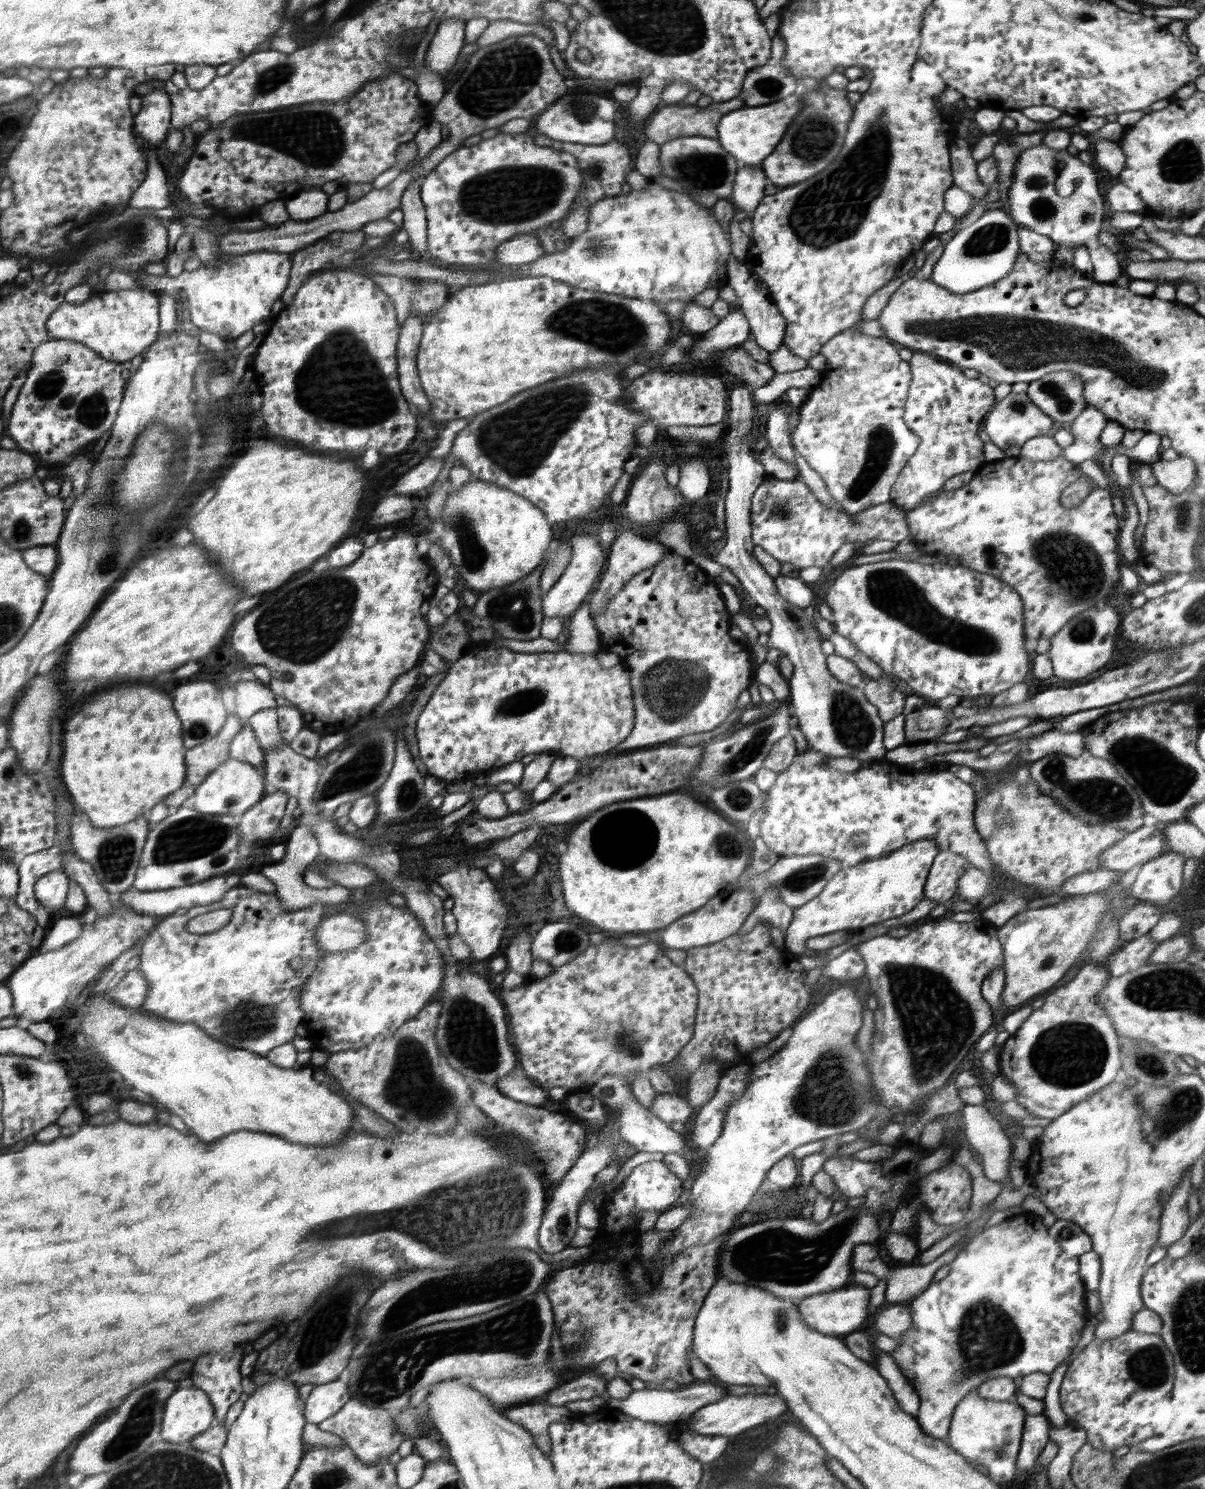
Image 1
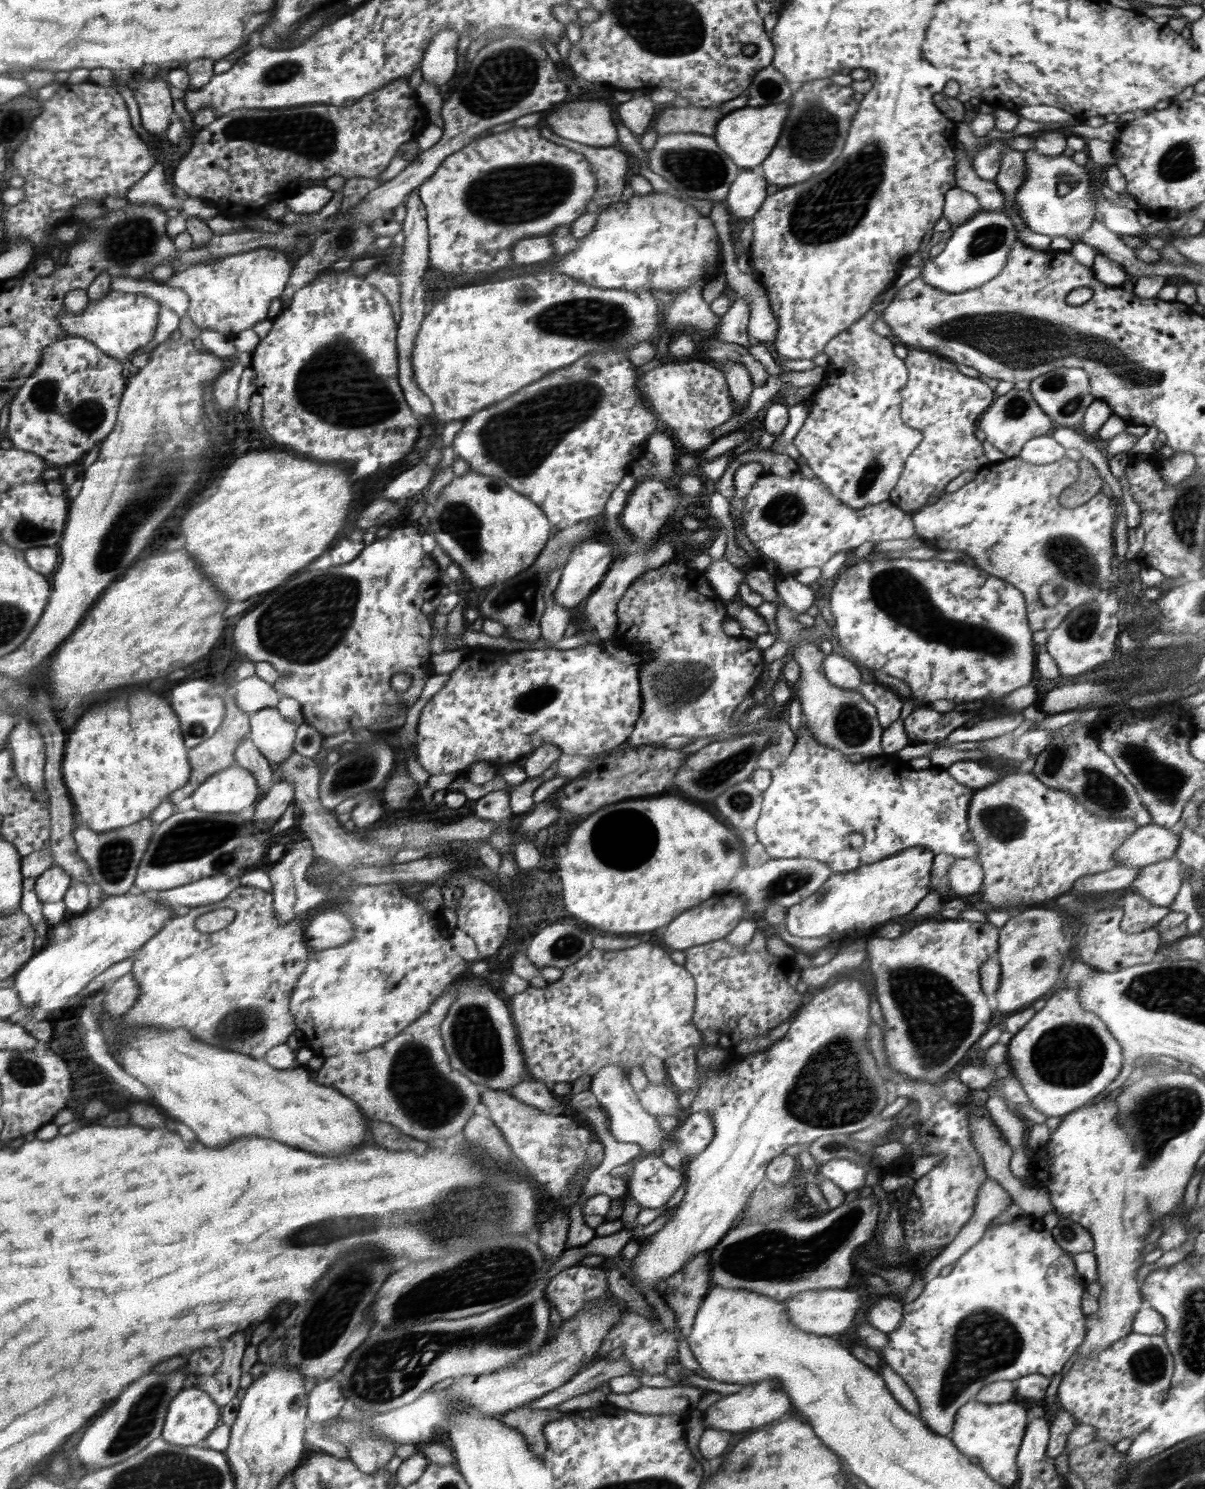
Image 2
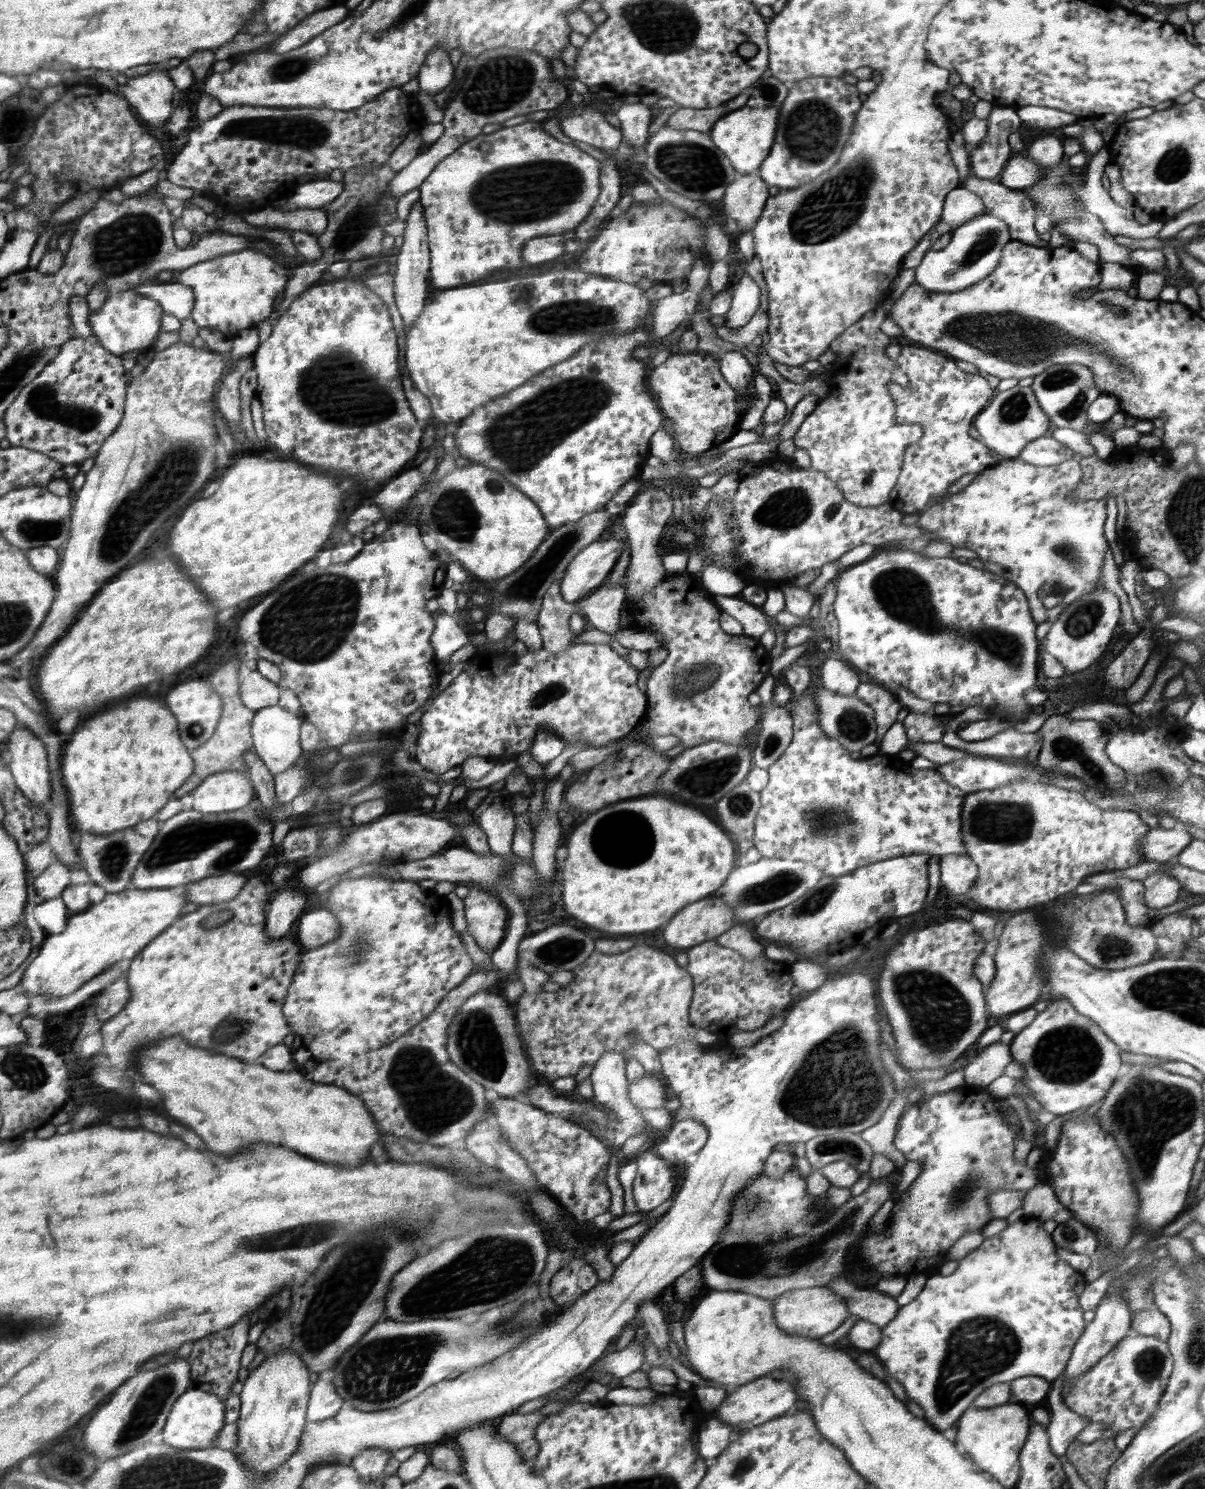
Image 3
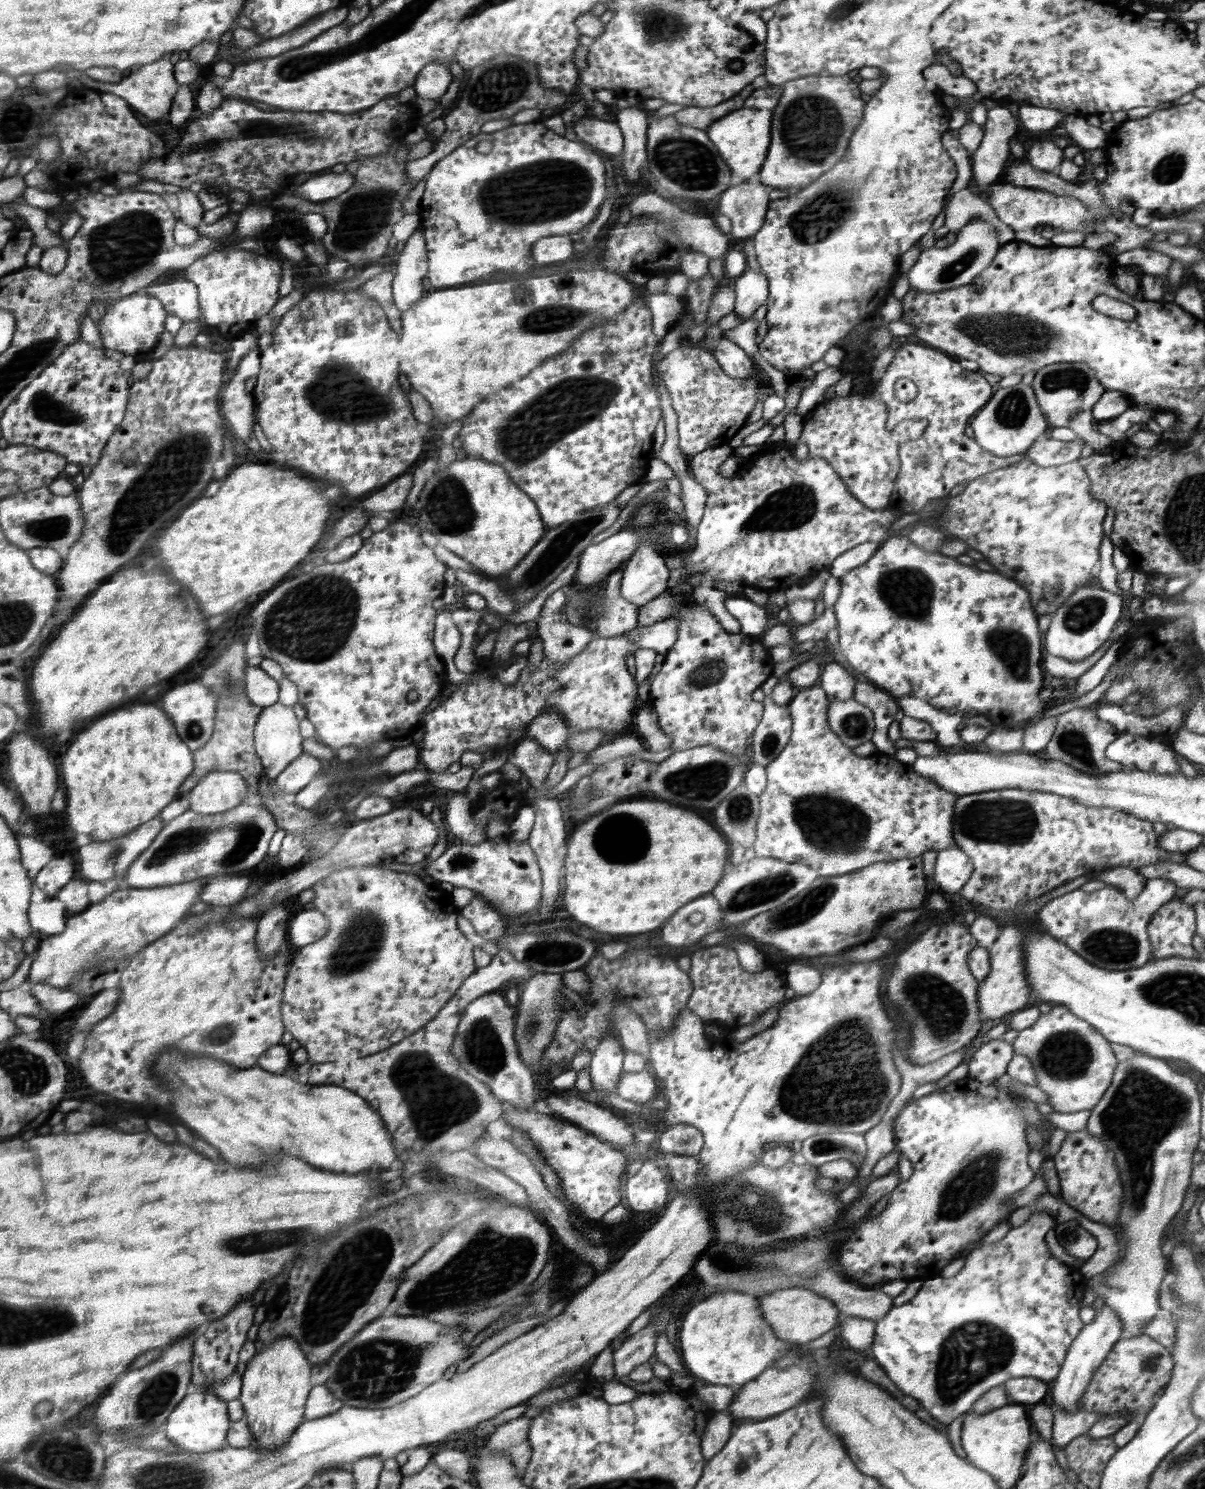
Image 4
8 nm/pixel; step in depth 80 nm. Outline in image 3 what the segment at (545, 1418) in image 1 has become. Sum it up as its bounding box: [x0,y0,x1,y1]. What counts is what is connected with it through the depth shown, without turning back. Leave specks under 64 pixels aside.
[496,1411,546,1462]

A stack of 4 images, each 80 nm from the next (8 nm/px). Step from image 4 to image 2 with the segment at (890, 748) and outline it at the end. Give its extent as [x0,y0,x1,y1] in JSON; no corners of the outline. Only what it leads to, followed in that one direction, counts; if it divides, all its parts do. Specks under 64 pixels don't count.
[859,682,904,730]

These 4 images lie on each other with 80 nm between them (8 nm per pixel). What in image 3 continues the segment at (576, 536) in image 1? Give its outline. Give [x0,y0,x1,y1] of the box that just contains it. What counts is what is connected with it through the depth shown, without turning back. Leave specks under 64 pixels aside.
[560,538,630,602]

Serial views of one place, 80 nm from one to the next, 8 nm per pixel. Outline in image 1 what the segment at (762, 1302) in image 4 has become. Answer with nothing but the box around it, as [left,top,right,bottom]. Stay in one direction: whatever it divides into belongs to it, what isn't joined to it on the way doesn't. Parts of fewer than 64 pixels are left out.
[797,1285,871,1336]

